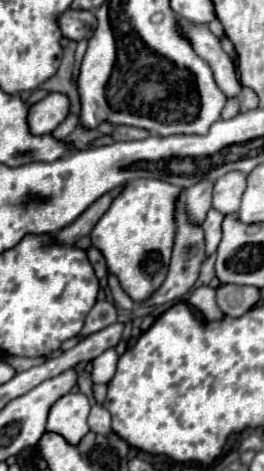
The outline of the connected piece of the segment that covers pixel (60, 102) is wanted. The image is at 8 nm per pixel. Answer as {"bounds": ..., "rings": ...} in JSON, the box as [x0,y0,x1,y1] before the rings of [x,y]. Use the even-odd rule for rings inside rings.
{"bounds":[29,92,69,134],"rings":[[[51,92],[29,110],[29,128],[33,134],[53,132],[69,116],[69,96]]]}

